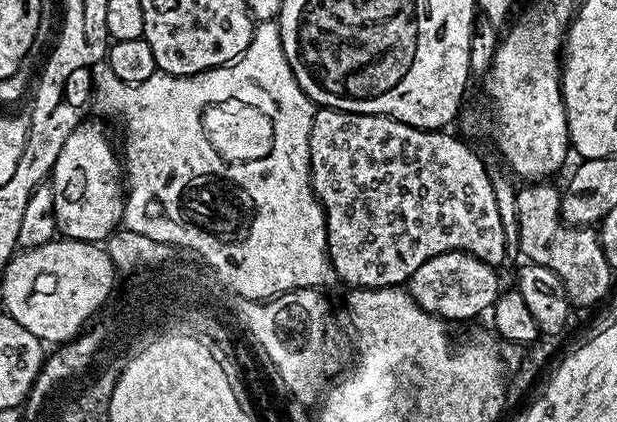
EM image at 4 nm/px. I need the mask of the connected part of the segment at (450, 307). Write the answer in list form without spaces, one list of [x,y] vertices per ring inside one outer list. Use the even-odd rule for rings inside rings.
[[[455,250],[454,252],[446,252],[442,256],[434,256],[434,260],[422,264],[422,268],[418,268],[418,272],[414,272],[408,279],[406,289],[412,299],[428,313],[435,314],[437,318],[451,320],[453,323],[455,323],[454,321],[464,322],[467,318],[478,317],[479,314],[487,315],[495,306],[496,299],[502,293],[500,278],[496,274],[499,274],[497,267],[491,266],[489,262],[475,258],[464,250]]]

